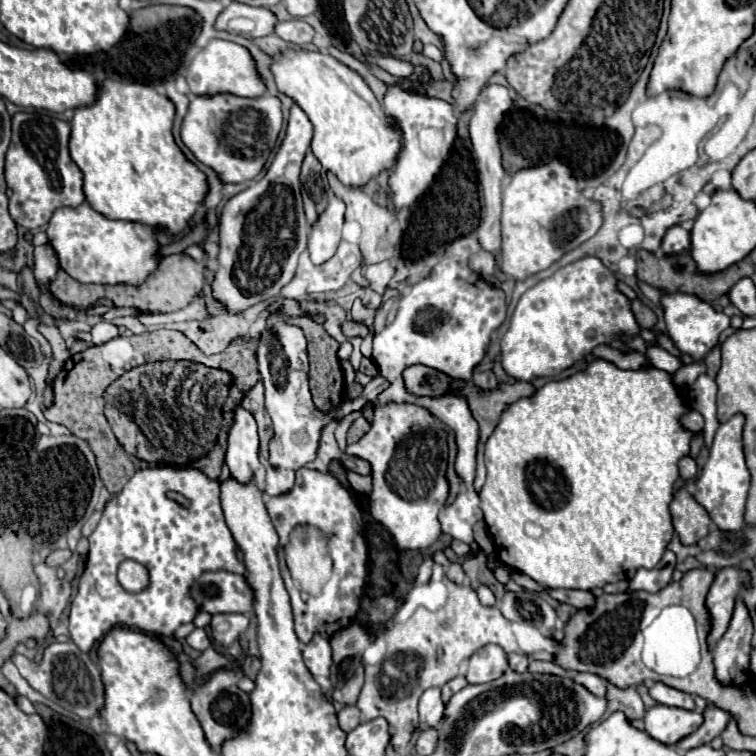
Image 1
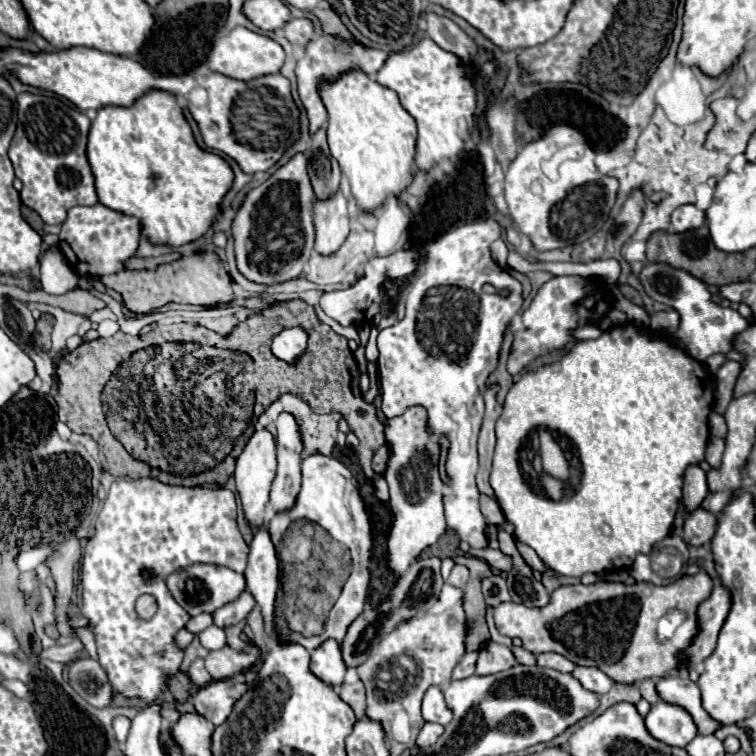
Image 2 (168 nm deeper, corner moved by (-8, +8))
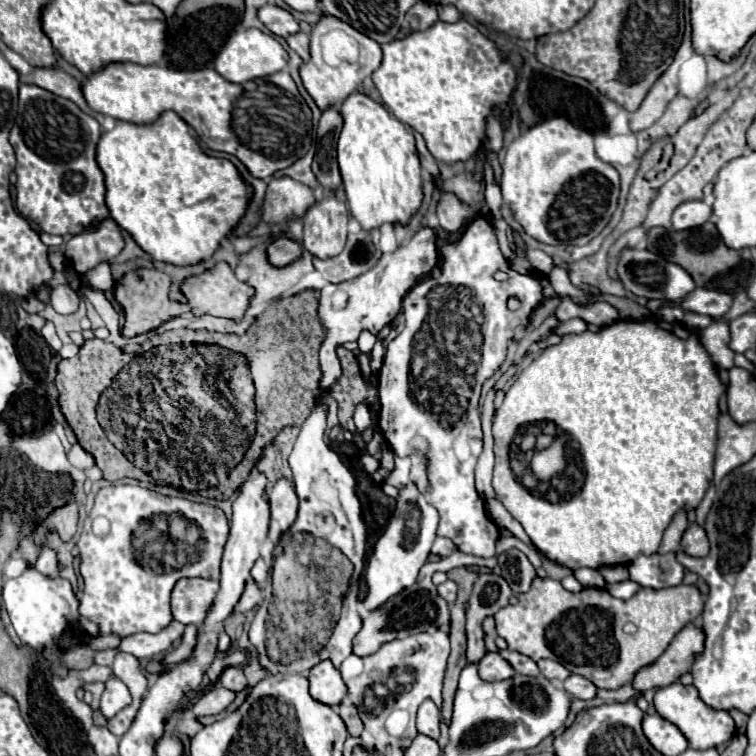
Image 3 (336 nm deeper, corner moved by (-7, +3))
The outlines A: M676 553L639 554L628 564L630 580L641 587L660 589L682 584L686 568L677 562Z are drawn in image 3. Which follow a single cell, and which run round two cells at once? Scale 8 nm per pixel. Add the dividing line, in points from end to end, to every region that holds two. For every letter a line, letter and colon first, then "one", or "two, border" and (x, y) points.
A: one

